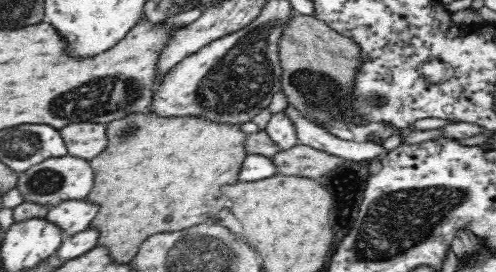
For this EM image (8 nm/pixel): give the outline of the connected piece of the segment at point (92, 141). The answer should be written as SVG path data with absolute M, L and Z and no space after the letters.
M72 123L60 129L60 135L72 157L91 160L108 145L106 126L101 123Z

